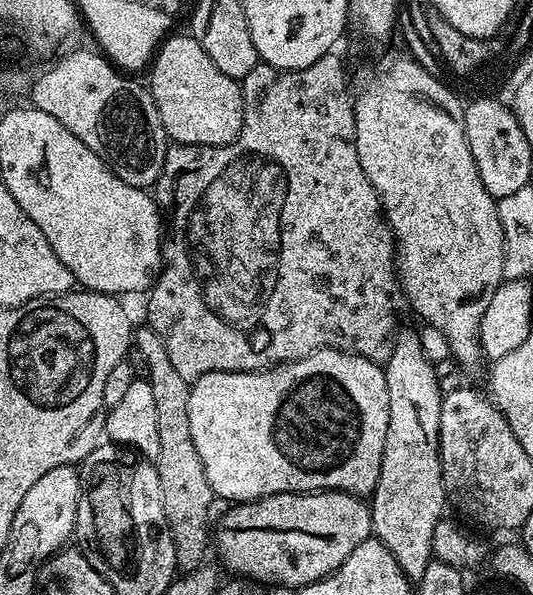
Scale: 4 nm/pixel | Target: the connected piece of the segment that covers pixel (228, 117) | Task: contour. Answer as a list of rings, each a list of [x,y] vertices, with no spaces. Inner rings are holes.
[[[191,33],[175,34],[161,42],[150,63],[150,93],[158,108],[162,128],[173,143],[182,146],[230,144],[244,127],[244,91],[241,83],[221,72]]]

